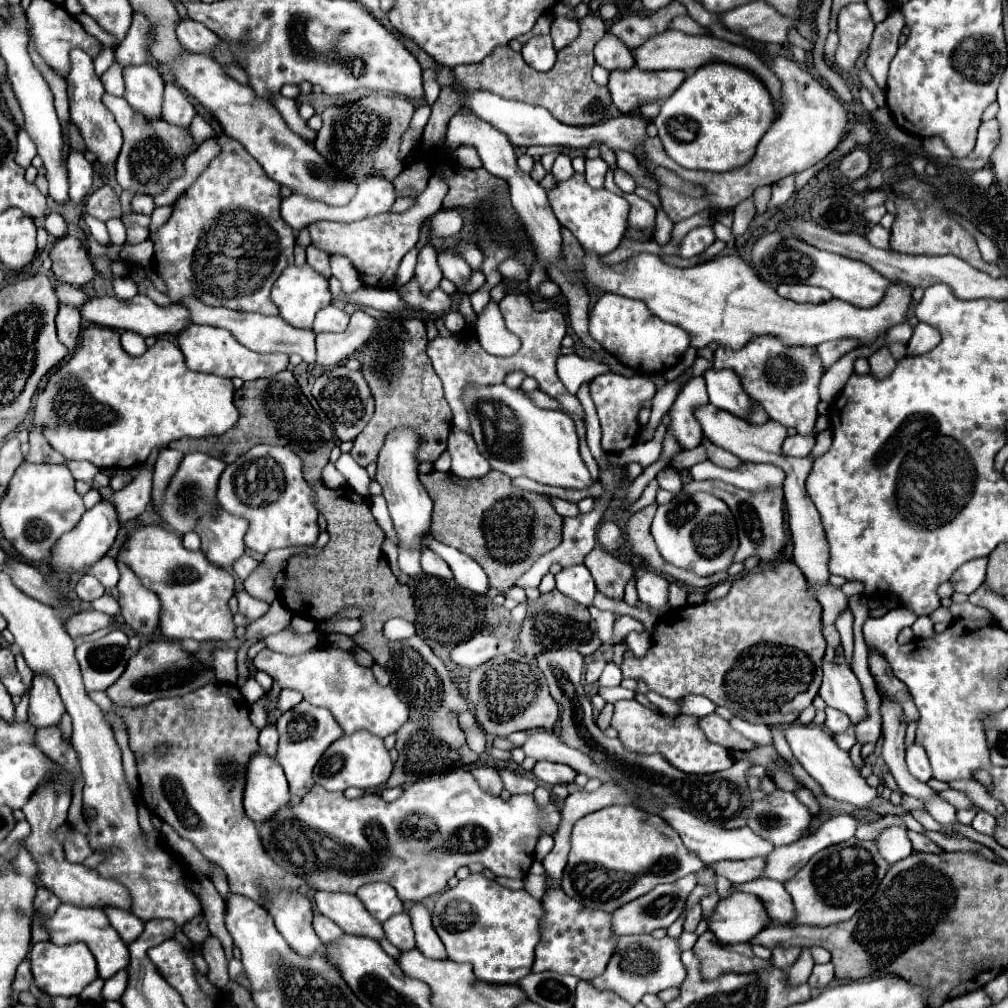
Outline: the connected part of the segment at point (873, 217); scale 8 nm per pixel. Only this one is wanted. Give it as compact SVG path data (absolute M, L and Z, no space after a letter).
M884 204L871 207L866 209L864 211L864 217L866 217L866 220L870 222L873 225L878 224L878 221L884 216L884 214L887 213L887 209Z

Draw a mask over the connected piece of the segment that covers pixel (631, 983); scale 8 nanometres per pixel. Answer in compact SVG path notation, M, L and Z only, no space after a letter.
M624 935L618 939L606 971L594 977L592 985L598 989L610 989L630 1005L638 1005L646 993L658 993L662 989L680 987L684 983L686 969L680 961L680 953L680 943L672 937L654 939L652 935Z

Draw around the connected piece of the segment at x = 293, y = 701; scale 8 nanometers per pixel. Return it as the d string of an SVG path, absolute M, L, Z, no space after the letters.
M282 689L282 691L280 691L280 697L278 697L278 709L284 713L284 711L288 711L288 709L296 707L300 701L302 701L302 695L300 695L300 691Z

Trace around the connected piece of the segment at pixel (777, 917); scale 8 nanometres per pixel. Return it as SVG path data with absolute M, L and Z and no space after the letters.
M754 879L754 881L748 881L748 883L734 887L734 889L760 897L768 915L774 921L778 921L782 925L794 921L796 913L794 913L794 907L792 907L792 897L788 895L788 891L784 889L782 883L772 881L772 879Z

